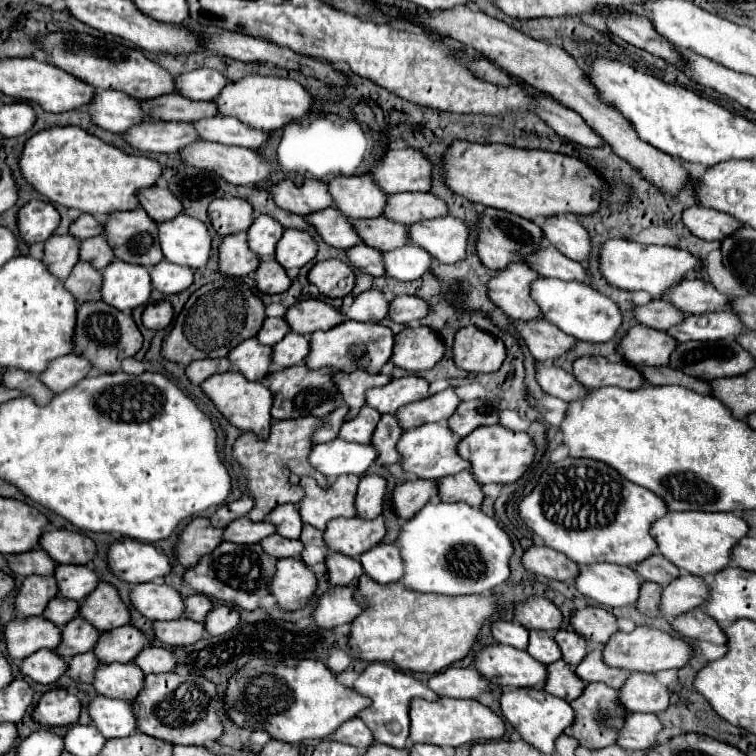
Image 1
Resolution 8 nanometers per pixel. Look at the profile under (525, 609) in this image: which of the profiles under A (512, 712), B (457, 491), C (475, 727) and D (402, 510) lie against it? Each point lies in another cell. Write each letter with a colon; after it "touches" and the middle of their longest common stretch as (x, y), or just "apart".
A: apart
B: apart
C: apart
D: apart

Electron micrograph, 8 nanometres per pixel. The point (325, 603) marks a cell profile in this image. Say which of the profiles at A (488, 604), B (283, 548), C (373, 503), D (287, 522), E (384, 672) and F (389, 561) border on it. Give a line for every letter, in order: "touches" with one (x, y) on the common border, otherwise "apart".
A: touches (357, 598)
B: apart
C: apart
D: apart
E: apart
F: apart

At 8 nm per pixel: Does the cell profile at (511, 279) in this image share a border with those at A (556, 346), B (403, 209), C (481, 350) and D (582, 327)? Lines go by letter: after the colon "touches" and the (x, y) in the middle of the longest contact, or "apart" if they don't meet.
A: touches (527, 320)
B: apart
C: apart
D: touches (533, 298)

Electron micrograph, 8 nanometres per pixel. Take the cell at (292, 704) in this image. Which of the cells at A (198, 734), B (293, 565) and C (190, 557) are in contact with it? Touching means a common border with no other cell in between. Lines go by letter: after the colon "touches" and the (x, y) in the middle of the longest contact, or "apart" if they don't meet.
A: touches (223, 704)
B: apart
C: apart

